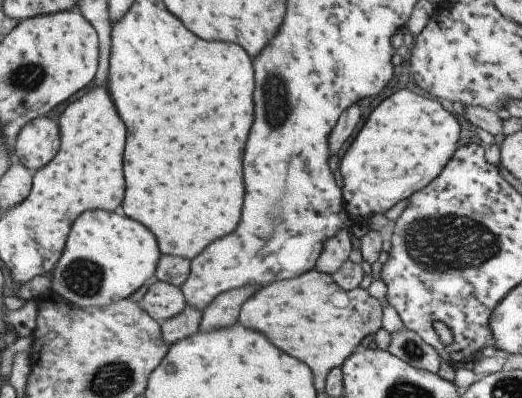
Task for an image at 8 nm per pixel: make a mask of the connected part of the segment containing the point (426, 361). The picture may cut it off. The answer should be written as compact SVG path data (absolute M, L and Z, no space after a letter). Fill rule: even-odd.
M410 330L396 331L390 334L390 345L388 345L388 353L394 355L416 369L426 370L435 374L442 361L442 359L433 347L424 343L416 333Z

